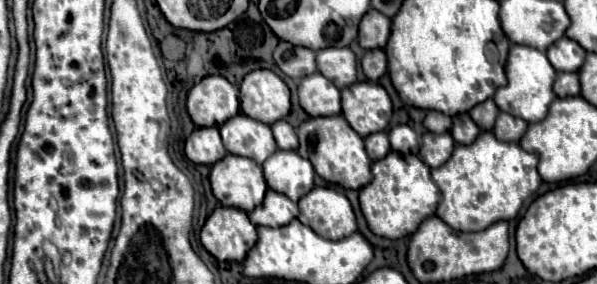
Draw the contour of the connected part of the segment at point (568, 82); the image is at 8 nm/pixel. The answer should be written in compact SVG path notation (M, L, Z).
M559 73L557 75L557 81L553 85L553 91L559 97L579 95L579 75L577 73Z

